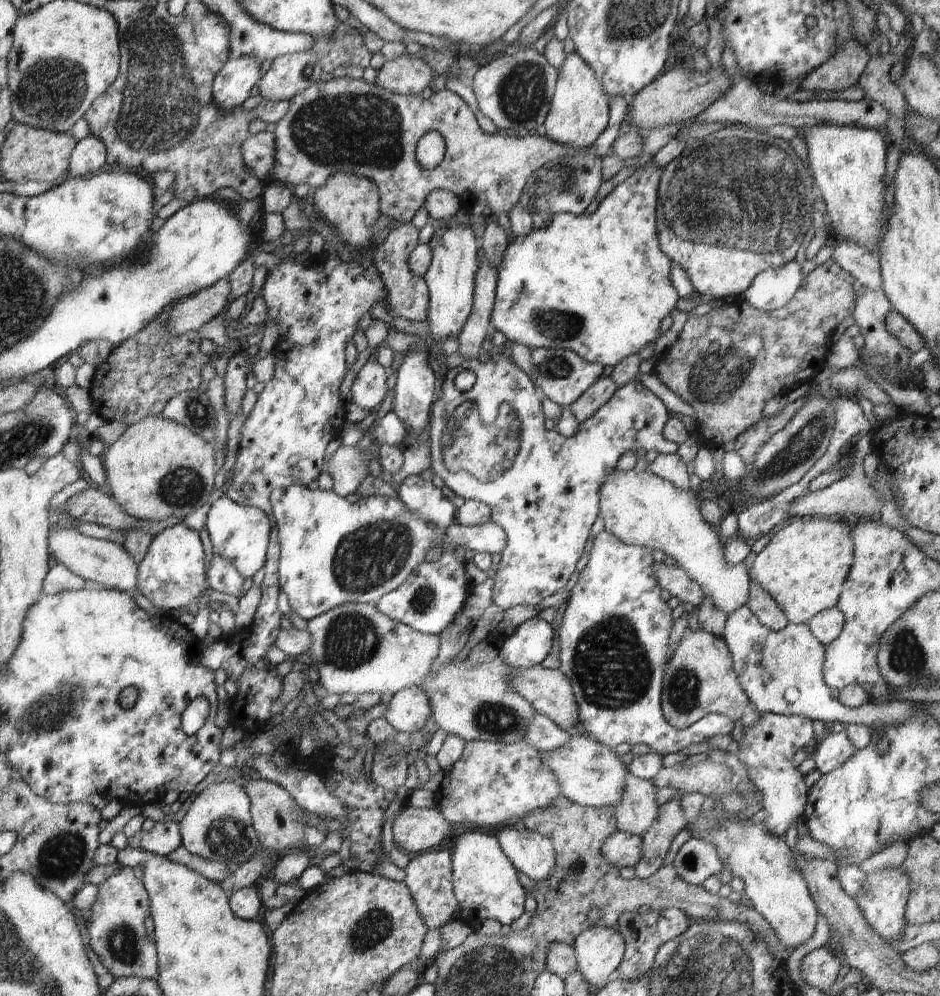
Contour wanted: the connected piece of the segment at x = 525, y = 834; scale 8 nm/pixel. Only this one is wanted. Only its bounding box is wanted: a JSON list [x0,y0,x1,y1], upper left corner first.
[495,824,555,881]

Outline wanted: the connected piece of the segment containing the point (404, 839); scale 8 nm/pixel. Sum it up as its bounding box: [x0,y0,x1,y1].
[392,806,450,853]

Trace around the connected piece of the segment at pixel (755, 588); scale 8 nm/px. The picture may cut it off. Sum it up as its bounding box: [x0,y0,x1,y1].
[745,582,789,631]

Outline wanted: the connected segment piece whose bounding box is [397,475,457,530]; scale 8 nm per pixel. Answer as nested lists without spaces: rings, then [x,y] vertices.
[[[420,475],[407,476],[397,493],[411,511],[436,525],[437,529],[446,530],[456,522],[457,507],[452,503],[452,496],[431,481],[422,479]]]

